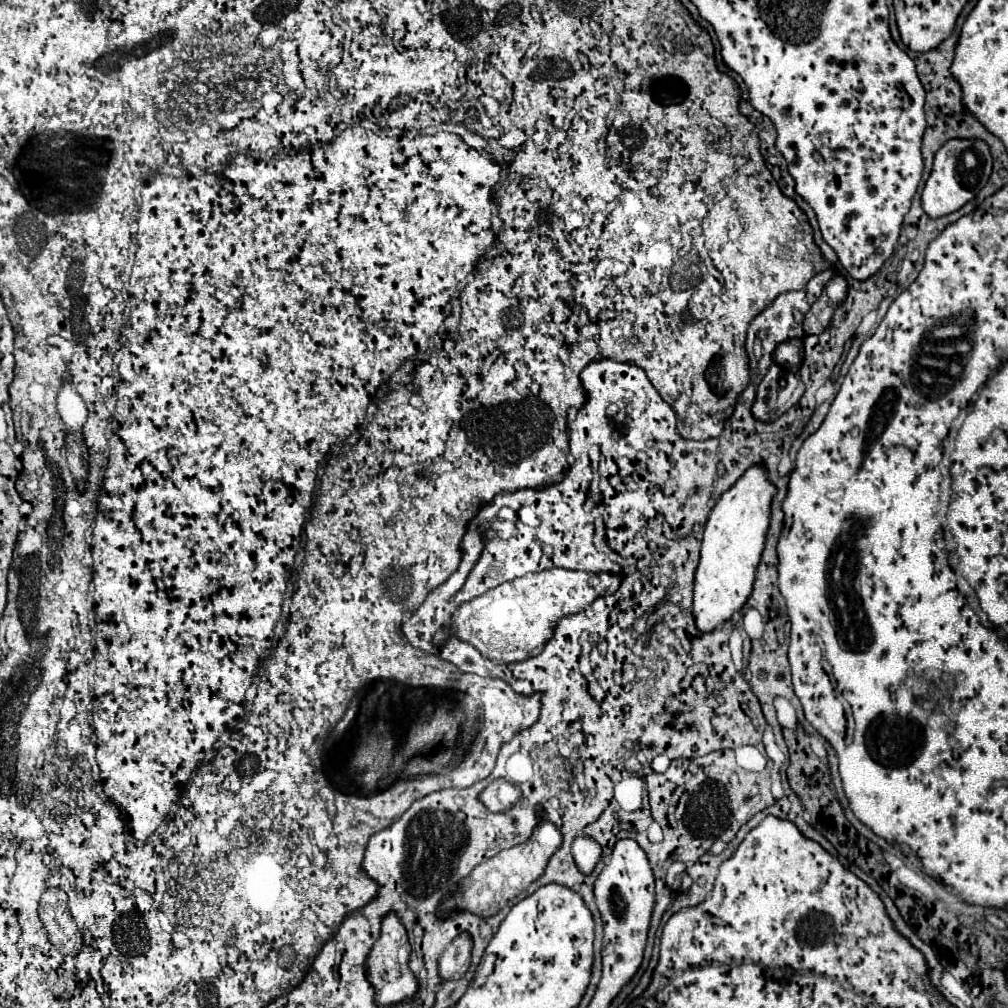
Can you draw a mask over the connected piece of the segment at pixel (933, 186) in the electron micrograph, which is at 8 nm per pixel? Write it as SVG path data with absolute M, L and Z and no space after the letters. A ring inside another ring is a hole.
M950 139L946 141L934 157L932 173L926 181L924 193L922 193L922 207L924 211L936 219L944 217L956 209L960 209L964 203L974 199L974 195L988 183L988 177L992 173L992 155L982 139Z

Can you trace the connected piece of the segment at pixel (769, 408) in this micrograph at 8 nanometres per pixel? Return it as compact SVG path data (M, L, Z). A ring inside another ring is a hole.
M772 365L768 369L766 377L758 385L756 403L752 407L754 417L758 417L762 421L774 421L784 411L788 411L792 405L796 405L798 399L804 395L804 385L800 381L794 385L792 391L784 389L780 383L782 375L784 375L784 367L780 367L780 365Z

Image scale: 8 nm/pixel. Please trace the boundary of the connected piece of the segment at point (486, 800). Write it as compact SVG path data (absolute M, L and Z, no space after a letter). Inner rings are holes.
M496 779L480 793L480 801L490 811L498 813L498 811L508 811L508 807L512 807L520 799L520 795L522 791L518 785L512 785L506 779Z

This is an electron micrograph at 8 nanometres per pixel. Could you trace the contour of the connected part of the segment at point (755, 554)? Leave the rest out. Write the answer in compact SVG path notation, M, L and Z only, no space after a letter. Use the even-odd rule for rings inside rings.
M754 465L722 493L714 505L702 537L700 563L694 583L692 615L700 633L710 633L718 625L726 623L736 611L744 607L752 593L752 583L760 555L764 551L764 539L770 525L770 505L776 495L776 487L770 483L766 467Z

